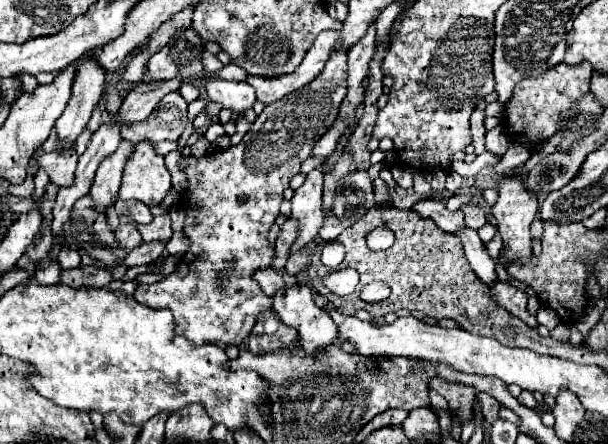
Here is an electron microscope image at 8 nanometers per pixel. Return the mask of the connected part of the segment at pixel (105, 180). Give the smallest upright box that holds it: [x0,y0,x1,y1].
[91,140,135,210]

